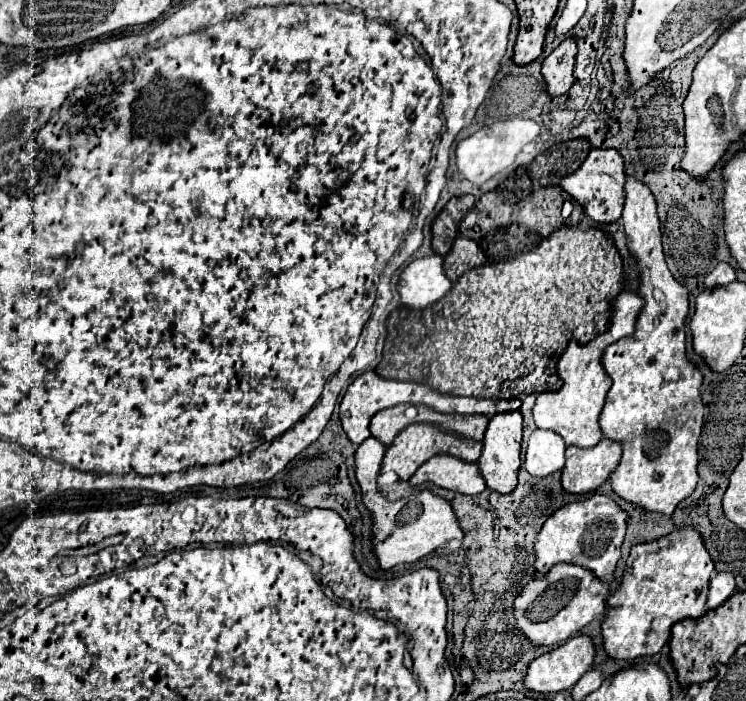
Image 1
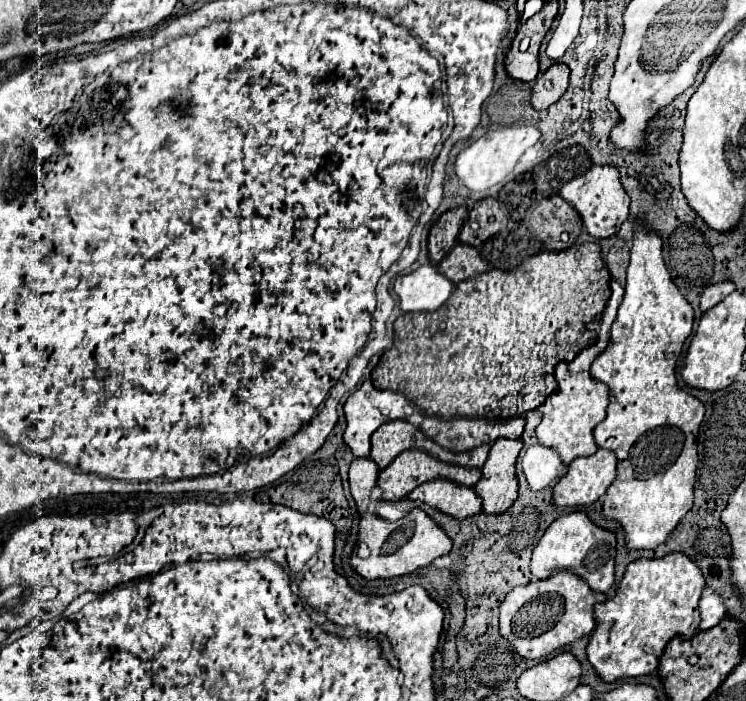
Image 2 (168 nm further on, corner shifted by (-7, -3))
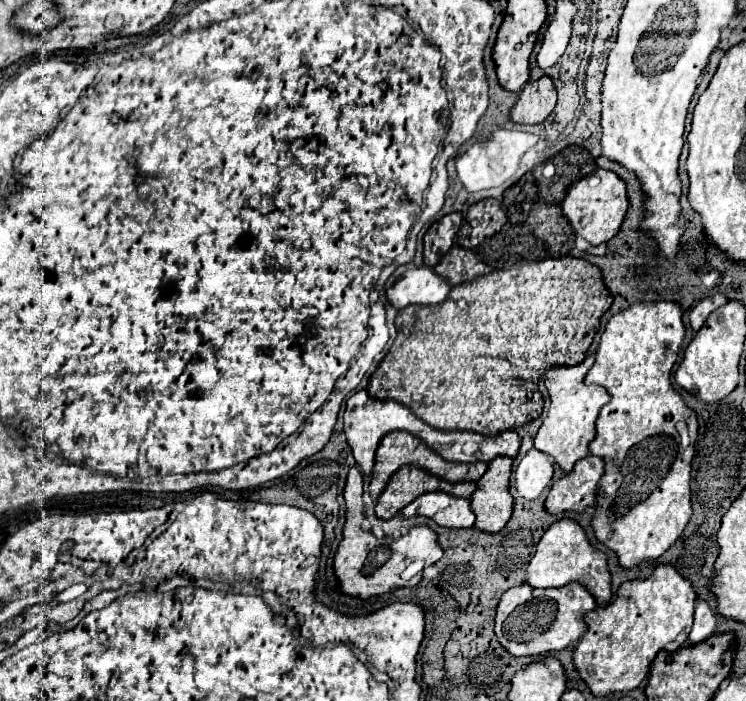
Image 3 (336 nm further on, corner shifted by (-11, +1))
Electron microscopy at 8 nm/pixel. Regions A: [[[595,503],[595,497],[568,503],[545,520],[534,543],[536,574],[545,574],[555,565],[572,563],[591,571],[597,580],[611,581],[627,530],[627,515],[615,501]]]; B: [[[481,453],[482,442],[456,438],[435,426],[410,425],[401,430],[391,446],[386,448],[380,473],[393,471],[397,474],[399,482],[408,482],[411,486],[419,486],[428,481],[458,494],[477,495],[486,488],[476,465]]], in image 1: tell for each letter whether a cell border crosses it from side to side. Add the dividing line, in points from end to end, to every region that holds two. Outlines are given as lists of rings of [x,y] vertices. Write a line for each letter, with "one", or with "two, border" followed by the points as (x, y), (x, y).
A: one
B: two, border (475, 464), (462, 461), (451, 454), (436, 454), (426, 461), (408, 481)

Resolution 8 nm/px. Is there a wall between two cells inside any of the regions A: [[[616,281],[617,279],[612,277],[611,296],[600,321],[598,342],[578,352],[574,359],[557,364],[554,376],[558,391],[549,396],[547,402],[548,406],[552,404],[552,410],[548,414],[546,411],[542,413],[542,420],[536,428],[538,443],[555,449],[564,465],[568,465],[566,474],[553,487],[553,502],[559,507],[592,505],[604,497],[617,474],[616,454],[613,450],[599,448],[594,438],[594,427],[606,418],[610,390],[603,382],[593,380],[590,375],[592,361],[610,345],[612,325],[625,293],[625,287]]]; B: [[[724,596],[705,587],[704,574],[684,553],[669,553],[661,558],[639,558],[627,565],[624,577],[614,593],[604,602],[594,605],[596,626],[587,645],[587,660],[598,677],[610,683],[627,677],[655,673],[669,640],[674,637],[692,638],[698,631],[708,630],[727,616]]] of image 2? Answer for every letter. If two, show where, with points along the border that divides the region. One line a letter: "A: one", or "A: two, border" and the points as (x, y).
A: two, border (599, 448), (589, 455), (579, 455), (568, 465)
B: two, border (704, 586), (698, 602), (699, 630)

